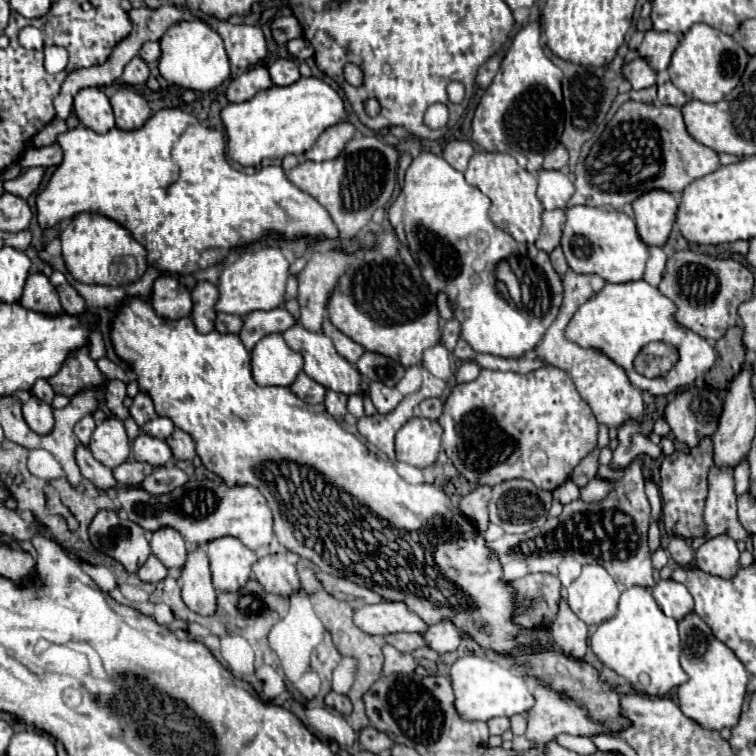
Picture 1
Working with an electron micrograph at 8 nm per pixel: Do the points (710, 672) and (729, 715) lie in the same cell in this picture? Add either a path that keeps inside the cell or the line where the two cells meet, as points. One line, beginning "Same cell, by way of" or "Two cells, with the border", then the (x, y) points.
Same cell, by way of (723, 694)

